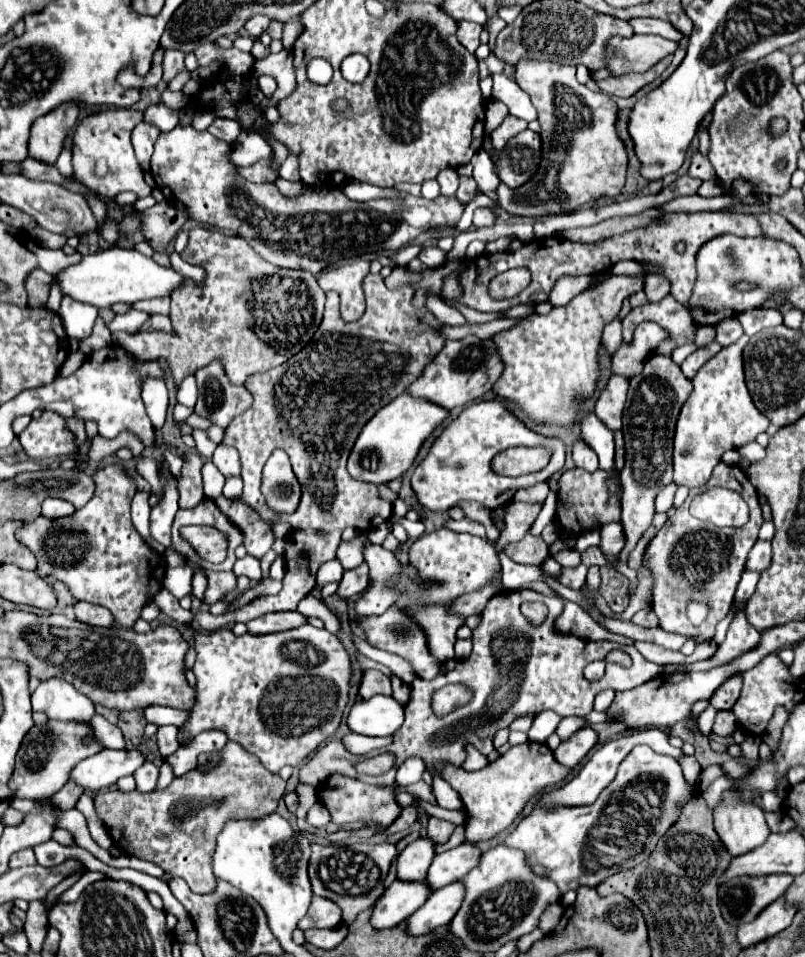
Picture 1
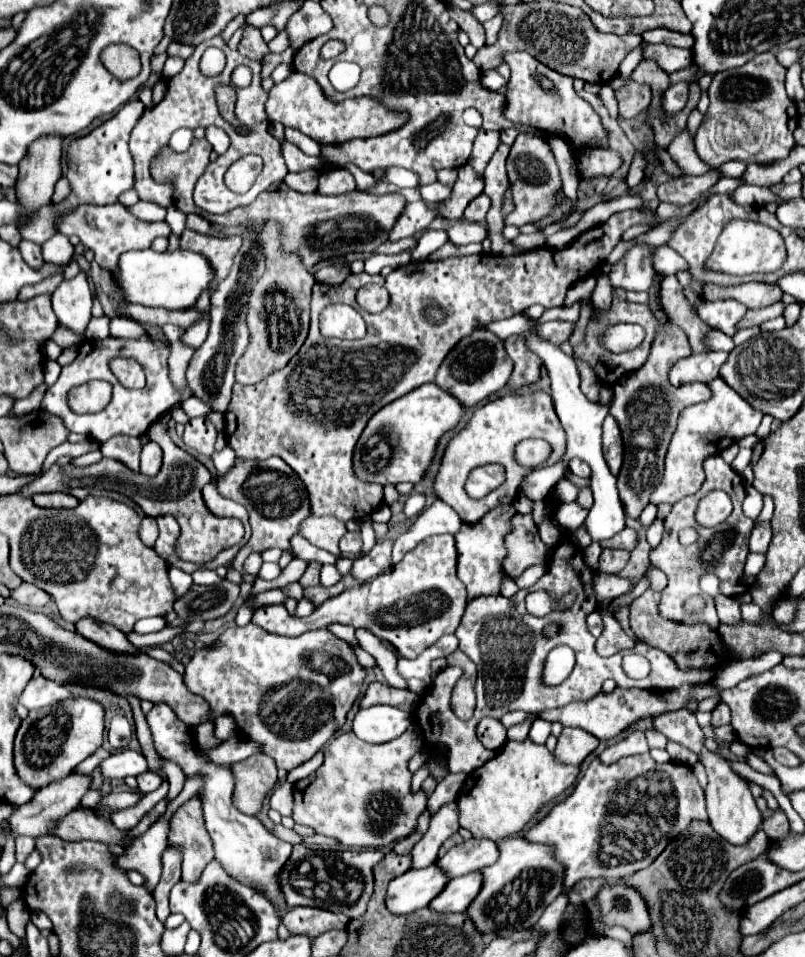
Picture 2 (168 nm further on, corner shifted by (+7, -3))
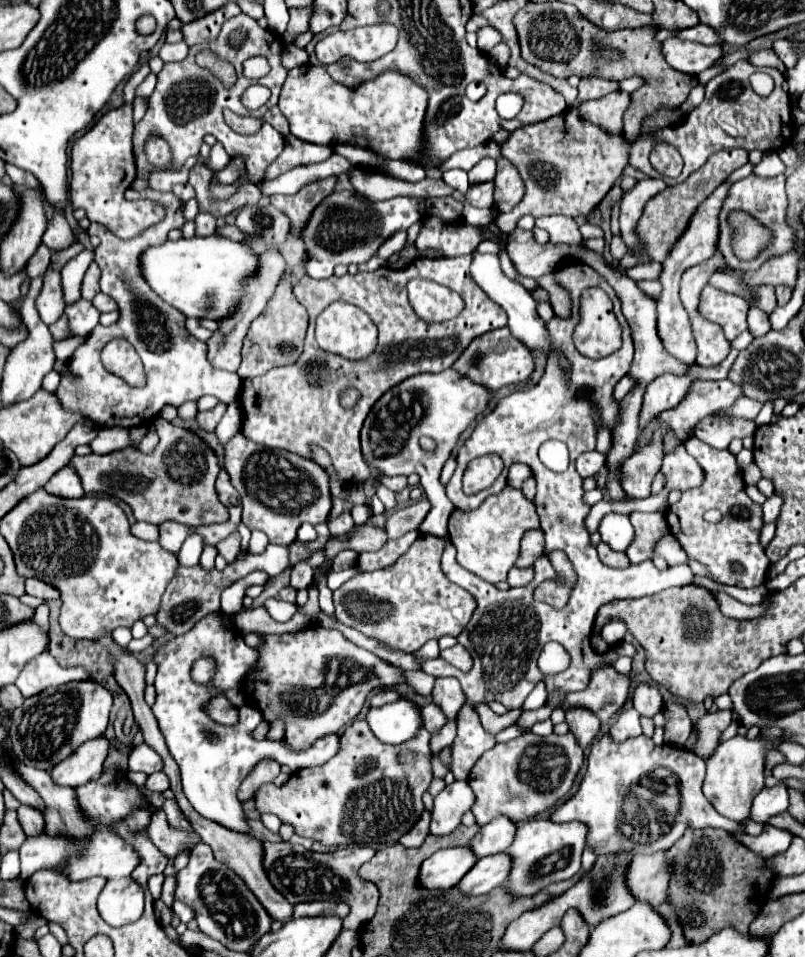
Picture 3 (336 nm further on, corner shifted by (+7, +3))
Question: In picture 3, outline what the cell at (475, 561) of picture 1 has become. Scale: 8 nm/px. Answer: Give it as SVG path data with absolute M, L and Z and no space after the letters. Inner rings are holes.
M422 534L408 548L408 552L404 552L392 566L386 566L386 568L374 570L374 572L366 572L366 574L356 574L348 582L344 582L338 590L334 590L334 596L332 596L334 606L336 606L336 618L344 626L350 626L350 628L362 632L364 636L384 640L386 644L400 648L404 652L420 650L422 644L428 642L430 638L442 638L446 634L458 636L470 622L470 618L476 610L476 600L464 588L452 584L442 574L440 556L442 556L444 544L446 544L446 538Z

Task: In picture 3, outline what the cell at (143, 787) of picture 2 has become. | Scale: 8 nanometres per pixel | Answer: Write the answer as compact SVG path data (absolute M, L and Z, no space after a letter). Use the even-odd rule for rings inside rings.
M158 772L158 774L150 774L148 780L146 780L146 788L152 790L152 792L166 792L170 788L170 782L168 782L168 776L164 772Z

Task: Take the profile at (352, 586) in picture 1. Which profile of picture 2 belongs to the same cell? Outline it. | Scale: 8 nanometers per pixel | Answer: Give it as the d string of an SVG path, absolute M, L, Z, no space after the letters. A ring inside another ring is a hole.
M382 540L376 542L376 546L368 554L354 560L350 574L354 580L368 582L374 576L382 574L384 570L388 570L390 564L392 564L392 540Z

